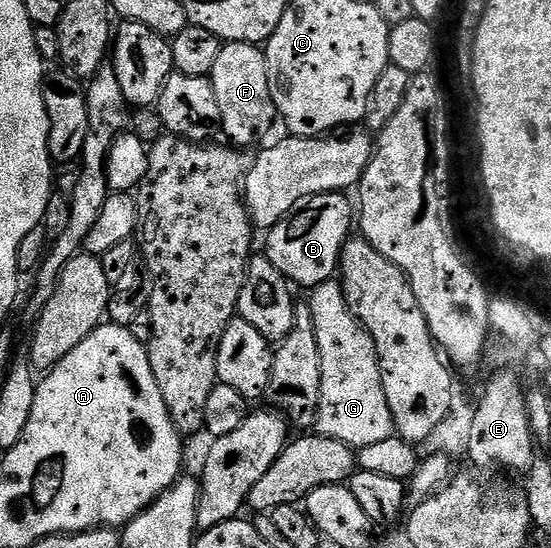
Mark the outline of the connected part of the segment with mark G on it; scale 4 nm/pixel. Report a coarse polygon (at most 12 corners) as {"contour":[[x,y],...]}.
{"contour":[[338,280],[309,297],[314,432],[356,451],[395,424],[373,339]]}

